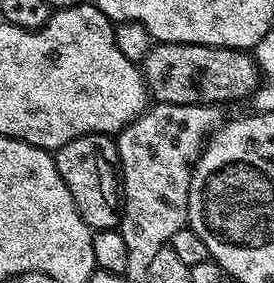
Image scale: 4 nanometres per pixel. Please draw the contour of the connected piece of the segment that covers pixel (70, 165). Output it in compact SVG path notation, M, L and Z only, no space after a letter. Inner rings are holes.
M87 133L55 150L54 156L58 171L84 222L94 231L117 228L122 212L122 186L115 140L107 133Z

